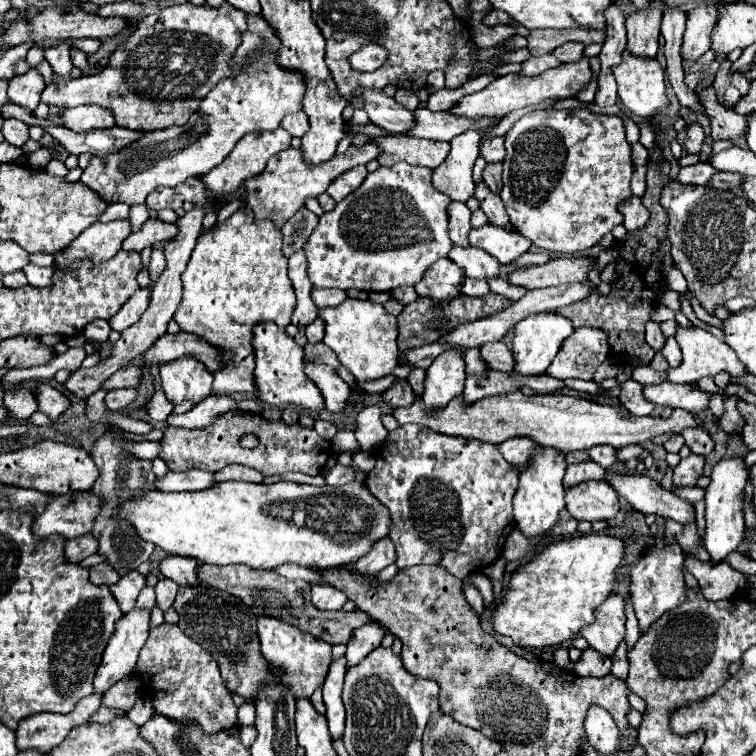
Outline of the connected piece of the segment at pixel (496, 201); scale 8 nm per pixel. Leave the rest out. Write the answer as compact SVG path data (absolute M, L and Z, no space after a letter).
M483 182L477 184L475 196L477 196L479 202L481 202L481 210L487 214L489 224L499 226L499 228L511 228L509 216L507 216L507 212L505 212L505 206L503 206L501 198L495 196L493 192L487 192L487 186L485 186Z

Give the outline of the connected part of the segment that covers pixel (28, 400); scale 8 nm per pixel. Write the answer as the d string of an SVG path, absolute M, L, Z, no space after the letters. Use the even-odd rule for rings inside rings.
M13 386L11 390L5 392L5 408L9 410L11 418L23 422L29 420L29 416L37 410L37 398L27 390L25 386Z

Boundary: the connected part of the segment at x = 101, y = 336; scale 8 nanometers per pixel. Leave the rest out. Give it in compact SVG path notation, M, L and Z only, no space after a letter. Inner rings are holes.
M93 320L83 330L83 336L85 336L85 340L93 340L93 342L107 342L109 332L111 332L111 326L107 320Z

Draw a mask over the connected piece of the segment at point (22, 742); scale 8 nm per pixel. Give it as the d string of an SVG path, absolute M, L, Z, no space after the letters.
M91 694L83 698L73 712L69 714L57 714L57 712L39 712L35 716L29 716L27 720L19 722L17 728L17 748L27 750L35 748L39 752L51 752L55 746L59 746L71 728L79 724L87 724L89 718L99 710L101 696Z

